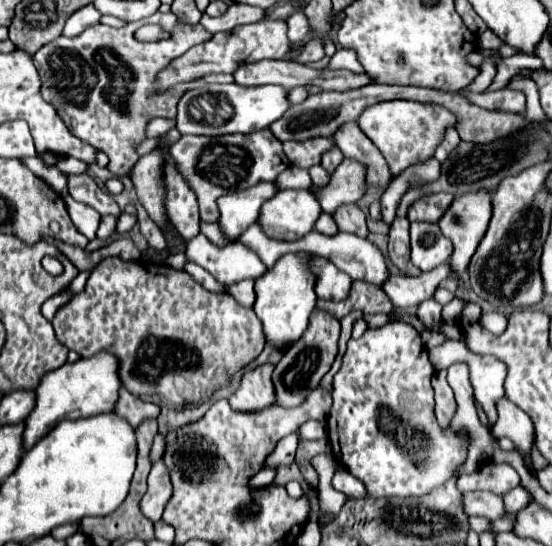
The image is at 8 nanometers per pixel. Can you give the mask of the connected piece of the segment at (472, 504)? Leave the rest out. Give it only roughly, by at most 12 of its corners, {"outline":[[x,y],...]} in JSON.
{"outline":[[489,491],[463,493],[463,511],[499,519],[503,499]]}

